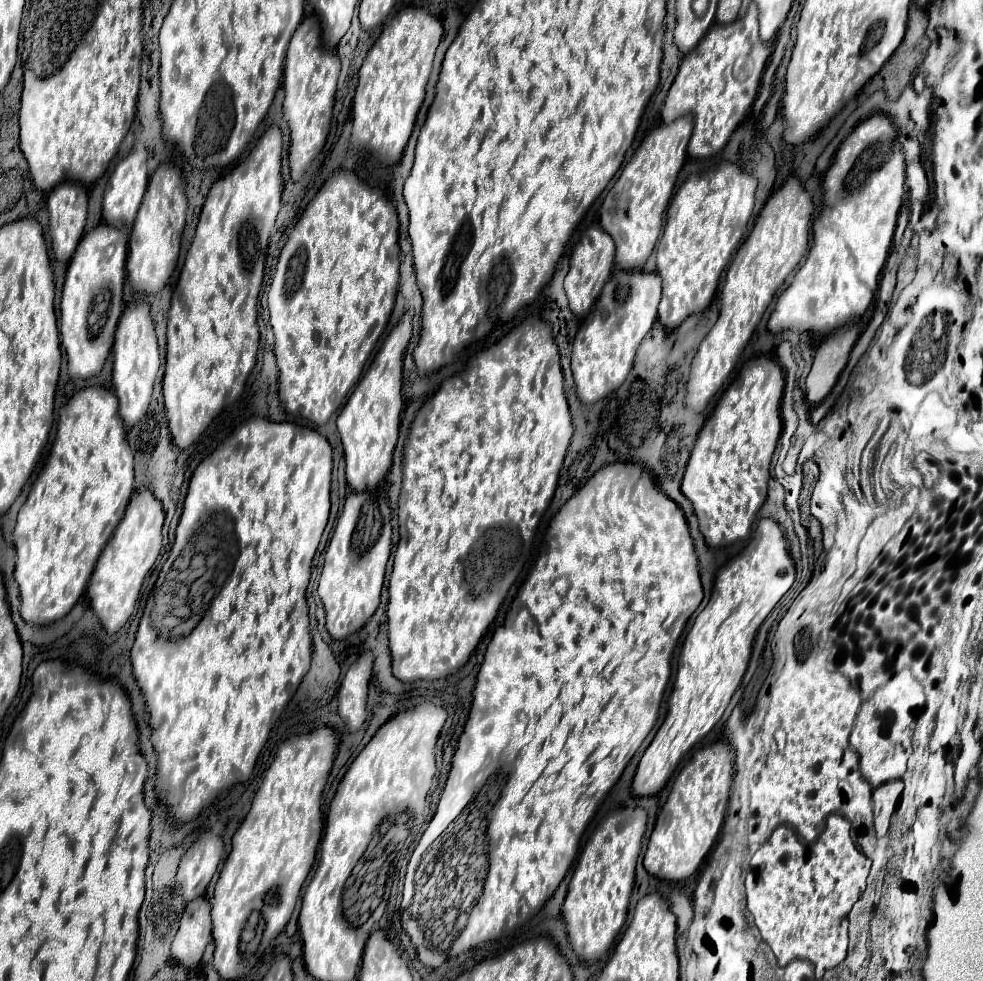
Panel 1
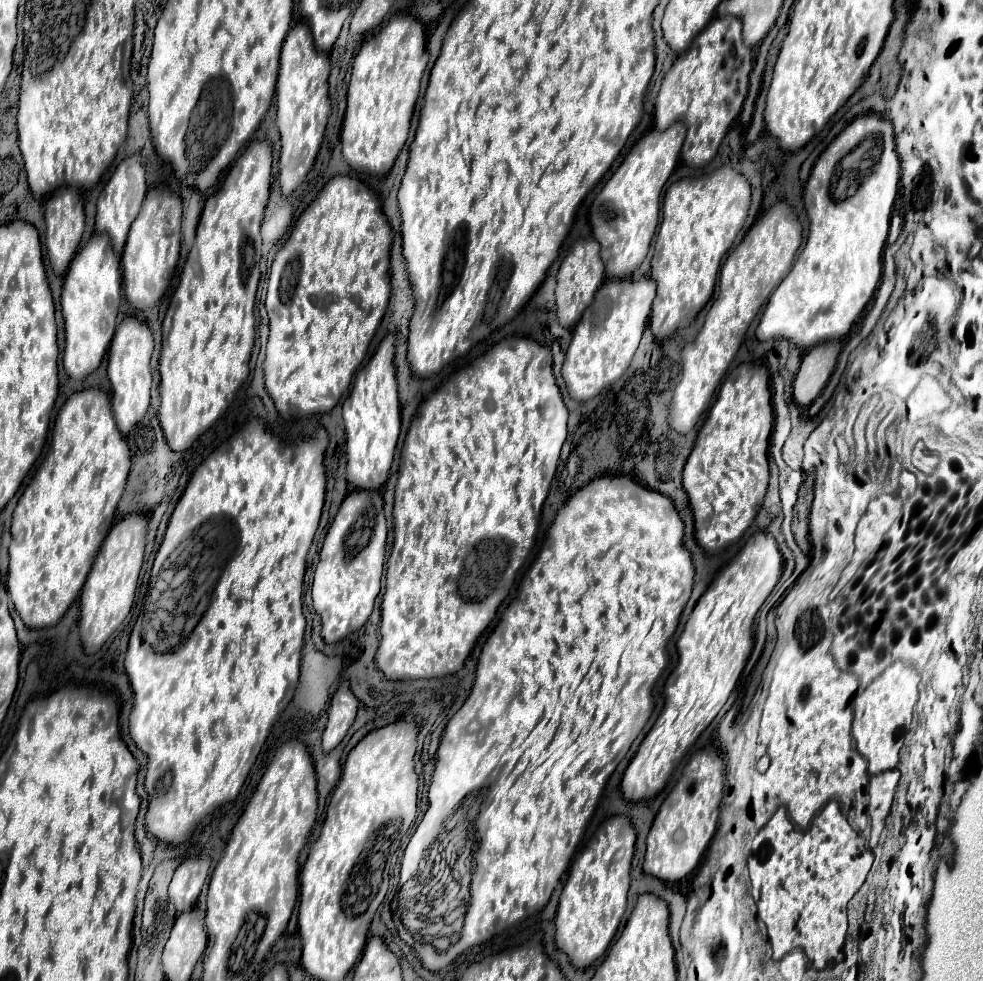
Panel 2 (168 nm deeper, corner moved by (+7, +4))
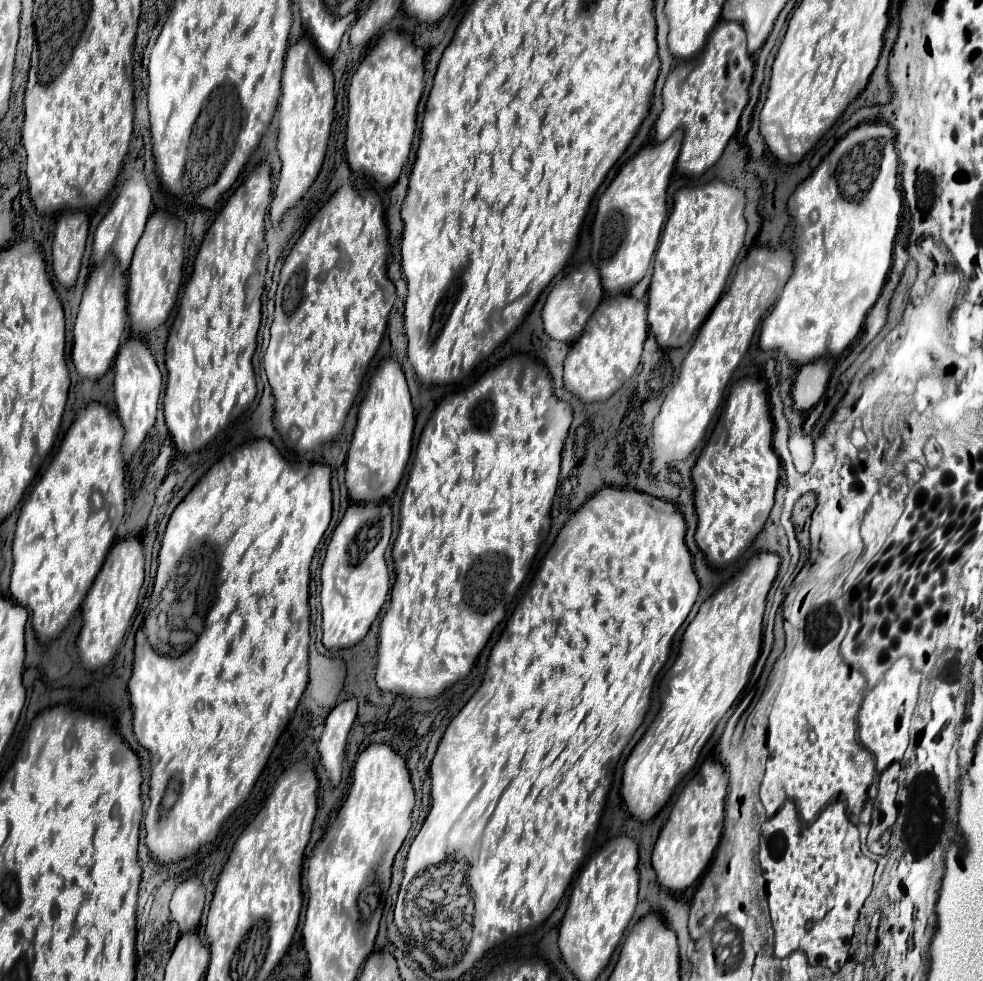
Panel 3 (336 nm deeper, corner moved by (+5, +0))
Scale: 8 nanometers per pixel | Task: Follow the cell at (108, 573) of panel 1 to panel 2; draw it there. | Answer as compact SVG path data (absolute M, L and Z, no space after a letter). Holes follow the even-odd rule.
M133 512L111 528L97 554L97 560L87 576L79 600L81 608L79 632L81 632L81 644L87 654L99 652L99 648L121 626L121 622L125 620L125 616L133 606L137 580L143 566L145 536L147 536L147 516L141 512Z

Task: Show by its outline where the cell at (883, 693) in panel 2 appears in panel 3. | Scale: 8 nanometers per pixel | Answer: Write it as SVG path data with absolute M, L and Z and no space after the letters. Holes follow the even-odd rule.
M899 658L891 666L891 670L883 676L883 680L875 688L871 688L863 698L857 718L859 740L875 756L877 772L883 772L893 762L899 762L909 746L909 726L919 698L919 682L921 682L921 674L911 668L911 660Z

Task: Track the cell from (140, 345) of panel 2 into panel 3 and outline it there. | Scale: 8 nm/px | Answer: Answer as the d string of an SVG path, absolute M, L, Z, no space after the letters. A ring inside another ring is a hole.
M129 338L127 344L123 344L115 358L115 404L117 404L117 416L125 428L123 438L123 450L125 458L131 458L133 452L141 446L145 440L149 428L155 424L157 414L157 402L161 394L161 372L155 364L155 358L151 350L137 338Z

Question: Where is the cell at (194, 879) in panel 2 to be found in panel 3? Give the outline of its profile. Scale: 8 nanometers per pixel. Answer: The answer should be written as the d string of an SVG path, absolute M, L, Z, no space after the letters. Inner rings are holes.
M191 876L175 888L171 898L171 918L179 924L181 932L193 930L199 924L205 904L205 888L199 878Z

